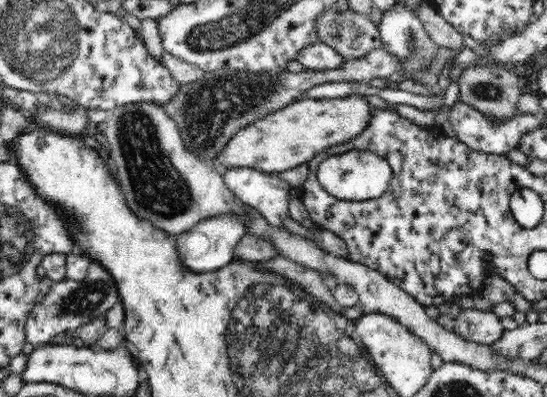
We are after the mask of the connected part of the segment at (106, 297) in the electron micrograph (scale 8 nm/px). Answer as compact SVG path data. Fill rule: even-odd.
M90 262L88 274L81 281L66 278L60 282L54 282L47 295L41 296L34 305L32 312L26 321L27 342L34 347L48 345L52 338L67 330L74 331L75 328L86 324L94 318L104 318L105 312L120 300L118 289L114 279L109 272L97 262Z

